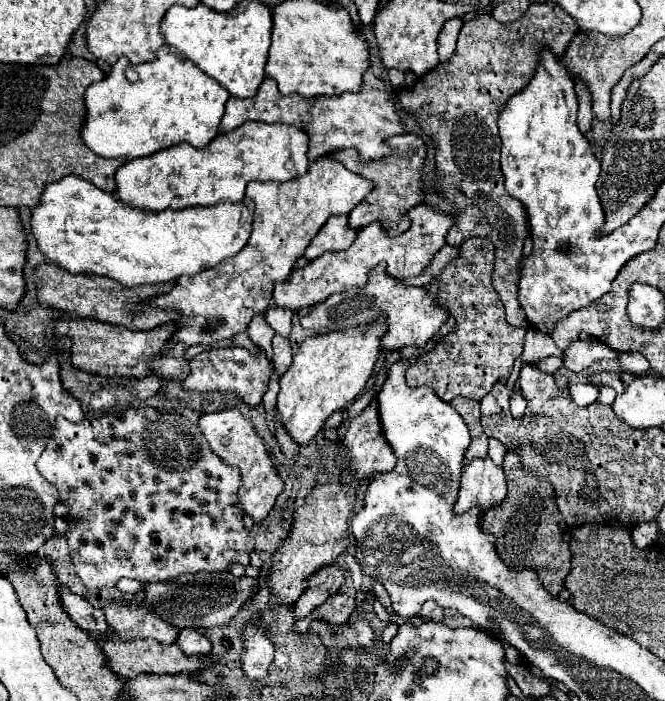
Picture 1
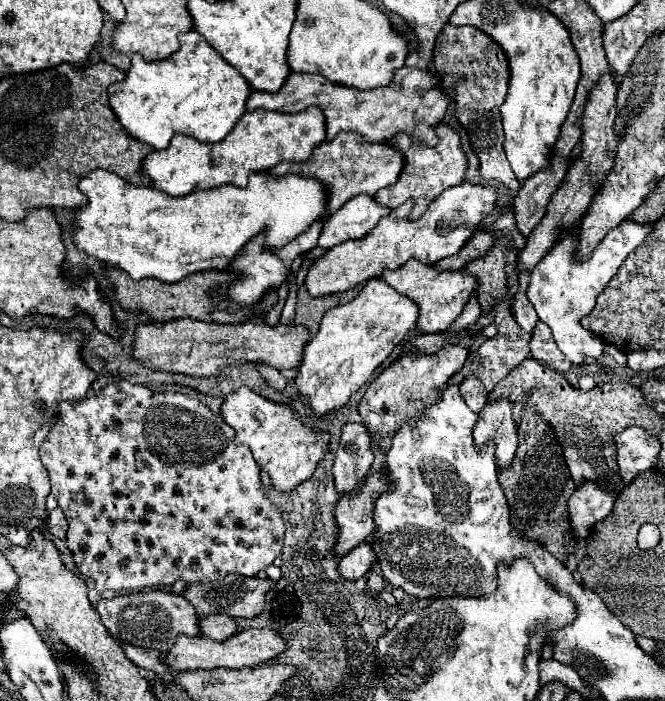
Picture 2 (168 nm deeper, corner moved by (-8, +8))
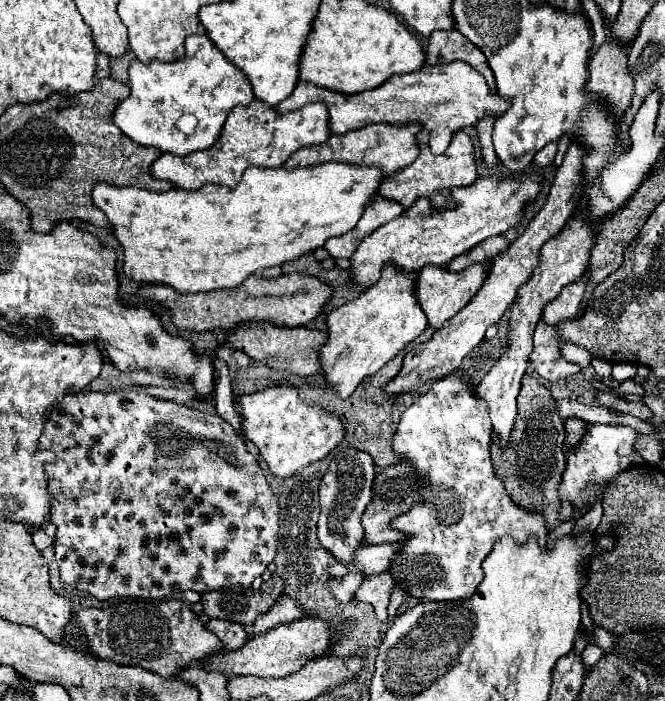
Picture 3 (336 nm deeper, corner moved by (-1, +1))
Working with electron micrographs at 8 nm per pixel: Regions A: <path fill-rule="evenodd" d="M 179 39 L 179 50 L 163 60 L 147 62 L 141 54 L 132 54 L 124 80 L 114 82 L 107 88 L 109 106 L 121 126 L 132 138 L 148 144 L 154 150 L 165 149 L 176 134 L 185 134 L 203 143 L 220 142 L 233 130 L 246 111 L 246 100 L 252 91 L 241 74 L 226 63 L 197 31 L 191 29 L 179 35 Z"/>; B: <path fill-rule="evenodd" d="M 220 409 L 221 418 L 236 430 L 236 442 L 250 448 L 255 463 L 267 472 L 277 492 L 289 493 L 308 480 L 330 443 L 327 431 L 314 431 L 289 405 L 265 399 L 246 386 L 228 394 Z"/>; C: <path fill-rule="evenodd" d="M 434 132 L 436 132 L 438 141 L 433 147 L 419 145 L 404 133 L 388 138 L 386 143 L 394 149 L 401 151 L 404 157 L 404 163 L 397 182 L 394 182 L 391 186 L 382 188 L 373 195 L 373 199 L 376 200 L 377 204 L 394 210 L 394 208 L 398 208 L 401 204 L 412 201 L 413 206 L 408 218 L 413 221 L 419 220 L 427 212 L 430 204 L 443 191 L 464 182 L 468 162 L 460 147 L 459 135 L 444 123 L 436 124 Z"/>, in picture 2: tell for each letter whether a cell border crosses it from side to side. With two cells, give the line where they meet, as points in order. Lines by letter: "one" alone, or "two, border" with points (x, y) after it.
A: one
B: one
C: one

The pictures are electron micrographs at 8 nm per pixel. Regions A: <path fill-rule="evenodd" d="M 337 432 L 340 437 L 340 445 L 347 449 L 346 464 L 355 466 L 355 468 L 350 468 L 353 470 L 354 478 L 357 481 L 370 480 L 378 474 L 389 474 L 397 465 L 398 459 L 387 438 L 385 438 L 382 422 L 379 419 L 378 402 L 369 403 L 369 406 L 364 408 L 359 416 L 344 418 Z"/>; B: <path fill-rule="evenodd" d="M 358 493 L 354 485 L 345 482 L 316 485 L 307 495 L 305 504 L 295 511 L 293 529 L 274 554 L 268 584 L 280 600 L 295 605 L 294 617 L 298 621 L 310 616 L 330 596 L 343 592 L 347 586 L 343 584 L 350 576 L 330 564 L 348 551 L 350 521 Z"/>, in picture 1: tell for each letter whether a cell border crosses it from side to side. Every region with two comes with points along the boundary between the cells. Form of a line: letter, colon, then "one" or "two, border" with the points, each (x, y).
A: one
B: two, border (329, 565), (321, 567), (310, 577), (308, 585), (294, 603)

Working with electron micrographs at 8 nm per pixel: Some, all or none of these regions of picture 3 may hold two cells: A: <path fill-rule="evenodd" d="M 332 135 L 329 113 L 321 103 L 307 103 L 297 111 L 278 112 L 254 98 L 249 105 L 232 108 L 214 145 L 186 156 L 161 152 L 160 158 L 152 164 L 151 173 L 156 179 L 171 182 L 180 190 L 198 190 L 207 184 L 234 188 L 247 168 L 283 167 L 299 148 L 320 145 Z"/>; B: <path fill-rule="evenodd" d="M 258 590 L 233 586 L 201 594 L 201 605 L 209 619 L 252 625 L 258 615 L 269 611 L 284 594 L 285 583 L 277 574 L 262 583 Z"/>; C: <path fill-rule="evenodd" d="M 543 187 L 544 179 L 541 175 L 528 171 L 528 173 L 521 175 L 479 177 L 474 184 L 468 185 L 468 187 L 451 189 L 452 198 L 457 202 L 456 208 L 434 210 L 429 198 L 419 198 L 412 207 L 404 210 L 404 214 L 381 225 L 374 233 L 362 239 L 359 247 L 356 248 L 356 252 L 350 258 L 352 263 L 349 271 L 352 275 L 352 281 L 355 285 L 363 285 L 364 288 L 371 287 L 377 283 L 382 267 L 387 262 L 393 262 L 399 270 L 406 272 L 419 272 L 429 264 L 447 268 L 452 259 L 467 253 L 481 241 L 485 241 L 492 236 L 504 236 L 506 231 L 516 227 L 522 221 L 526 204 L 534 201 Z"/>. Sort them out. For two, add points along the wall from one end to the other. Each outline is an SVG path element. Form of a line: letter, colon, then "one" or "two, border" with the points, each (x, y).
A: one
B: one
C: one

